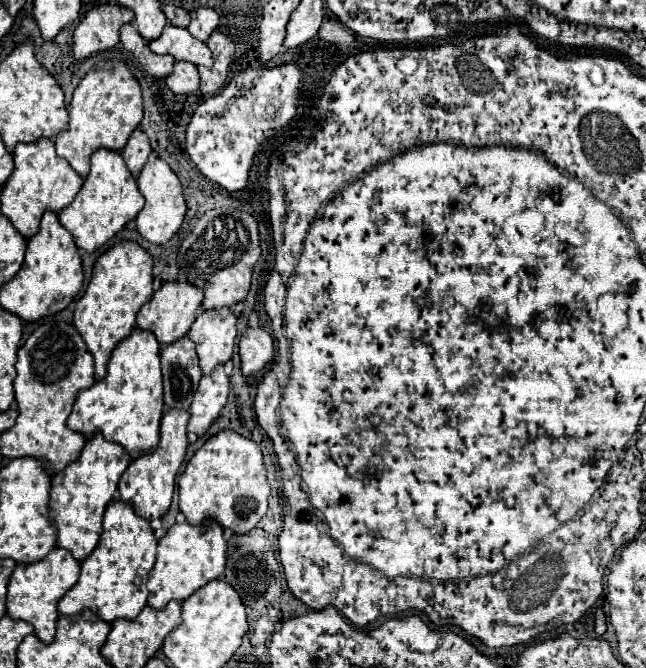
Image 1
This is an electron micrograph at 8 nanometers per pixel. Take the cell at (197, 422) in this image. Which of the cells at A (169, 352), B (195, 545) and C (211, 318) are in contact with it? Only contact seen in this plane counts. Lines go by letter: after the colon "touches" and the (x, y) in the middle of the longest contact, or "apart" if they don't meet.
A: touches (195, 391)
B: apart
C: touches (212, 369)

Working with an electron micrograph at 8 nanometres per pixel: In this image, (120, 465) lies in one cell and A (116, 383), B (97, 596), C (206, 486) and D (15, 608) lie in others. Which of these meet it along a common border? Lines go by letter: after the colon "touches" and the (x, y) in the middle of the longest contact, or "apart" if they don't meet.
A: touches (111, 442)
B: touches (100, 535)
C: apart
D: touches (69, 551)

